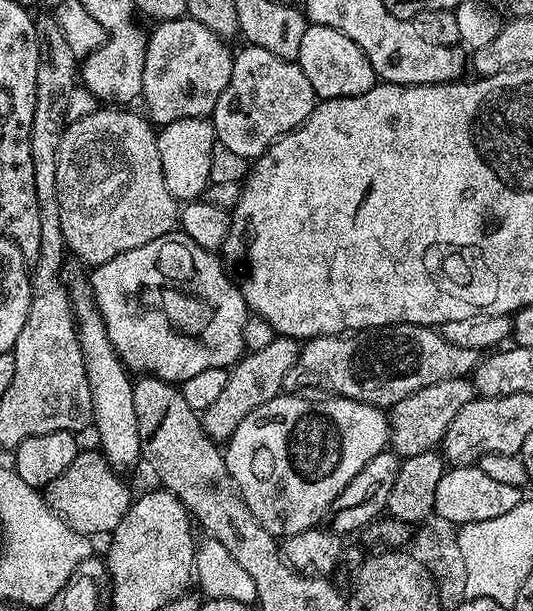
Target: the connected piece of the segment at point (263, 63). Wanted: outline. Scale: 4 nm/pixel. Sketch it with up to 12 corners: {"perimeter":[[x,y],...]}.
{"perimeter":[[245,45],[210,121],[255,160],[312,115],[299,61]]}

